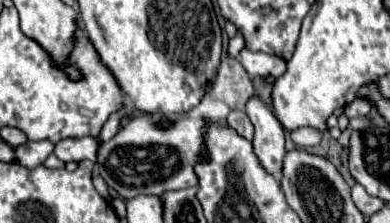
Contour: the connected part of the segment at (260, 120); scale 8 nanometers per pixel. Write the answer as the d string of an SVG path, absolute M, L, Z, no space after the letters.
M252 96L246 102L246 114L256 128L254 134L254 152L260 158L262 166L276 178L282 174L282 158L284 150L284 130L278 118L274 118L272 110L258 98Z

